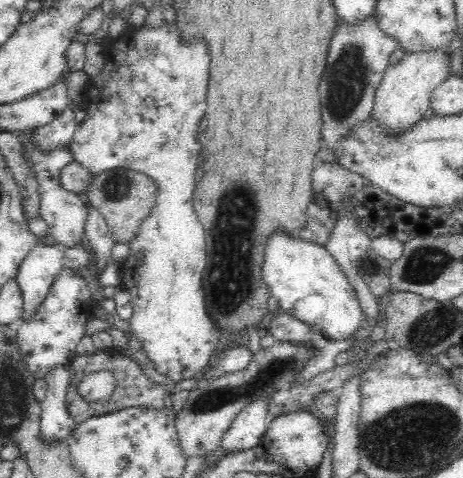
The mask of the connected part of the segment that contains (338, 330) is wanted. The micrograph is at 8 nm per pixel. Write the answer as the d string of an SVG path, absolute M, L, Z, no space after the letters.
M281 231L275 232L265 246L261 274L270 294L277 298L283 311L311 325L329 340L339 342L351 336L356 337L365 322L355 289L323 245L287 237Z

